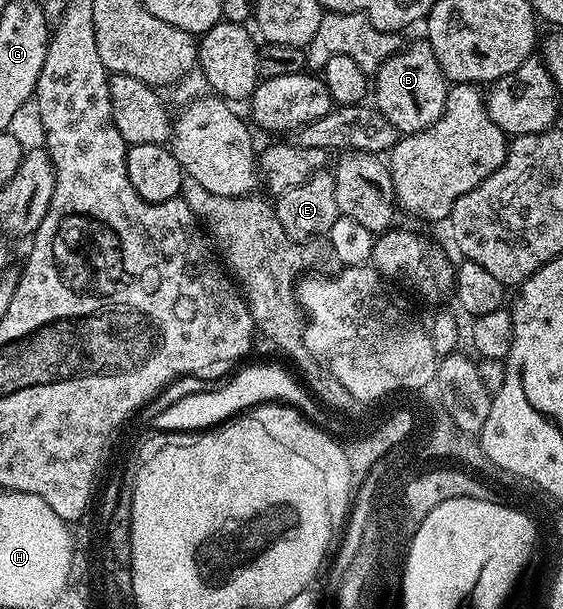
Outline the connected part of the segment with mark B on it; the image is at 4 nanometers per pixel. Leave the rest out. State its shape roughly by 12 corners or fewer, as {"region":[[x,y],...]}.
{"region":[[421,39],[371,81],[375,108],[401,135],[438,121],[450,86]]}

